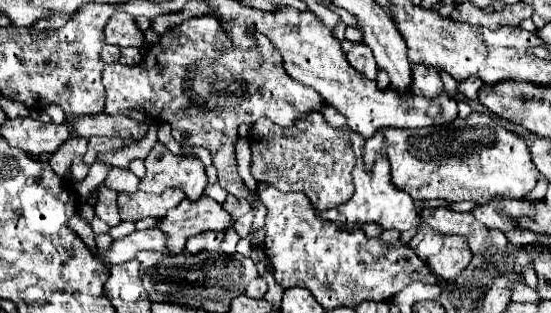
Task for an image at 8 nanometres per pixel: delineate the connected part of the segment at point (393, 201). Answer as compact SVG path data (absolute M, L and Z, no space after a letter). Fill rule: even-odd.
M348 126L342 128L342 132L352 140L352 146L354 146L354 152L356 152L356 166L354 166L356 192L348 200L348 204L336 206L334 210L318 212L318 216L324 218L324 220L330 220L330 222L344 222L344 224L374 222L382 230L396 230L396 232L406 232L410 228L418 228L422 222L418 220L414 200L410 198L410 194L402 194L400 190L394 190L394 186L390 186L390 164L386 162L386 154L376 158L376 164L372 166L372 172L366 172L364 162L362 162L362 146L364 146L366 140L360 134L354 134Z

